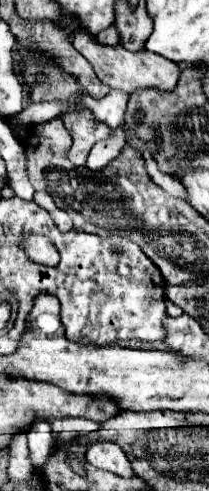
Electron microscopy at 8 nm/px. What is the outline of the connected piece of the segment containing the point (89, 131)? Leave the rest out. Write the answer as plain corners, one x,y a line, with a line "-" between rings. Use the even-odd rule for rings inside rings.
89,109
67,111
61,115
65,129
71,133
73,147
69,151
69,159
73,165
85,165
85,159
93,147
93,143
109,137
113,133
111,127
97,121

